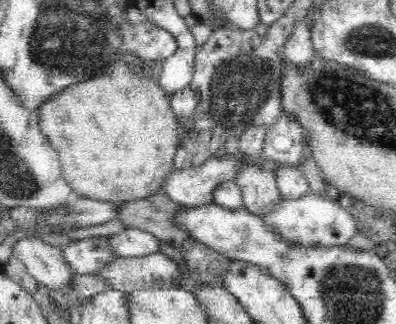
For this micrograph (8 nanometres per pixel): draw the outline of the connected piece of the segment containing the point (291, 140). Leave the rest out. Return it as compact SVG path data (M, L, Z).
M284 113L273 125L267 127L264 145L259 155L279 165L295 165L307 153L306 133L297 122L296 115Z

